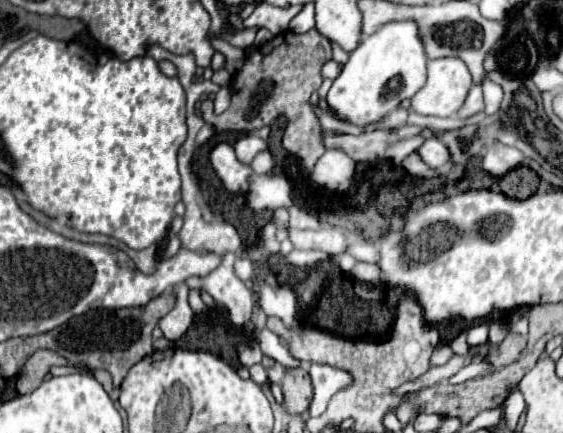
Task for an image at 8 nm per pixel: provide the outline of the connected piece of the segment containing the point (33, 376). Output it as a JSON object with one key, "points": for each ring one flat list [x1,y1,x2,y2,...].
{"points":[[37,350,27,364,21,368,19,376,17,376,17,392,19,394,31,394,35,388,39,388,39,384,45,380,45,376,49,374,51,366,57,364,59,356,51,350]]}

